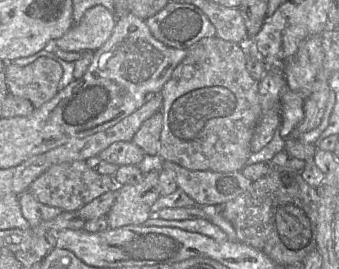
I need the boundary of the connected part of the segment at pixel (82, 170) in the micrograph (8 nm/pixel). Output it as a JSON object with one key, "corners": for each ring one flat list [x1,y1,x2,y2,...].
{"corners":[[77,160,52,165,30,184,27,191,44,205,58,207,63,211,78,211,115,187,113,176,99,174,91,169,86,161]]}

